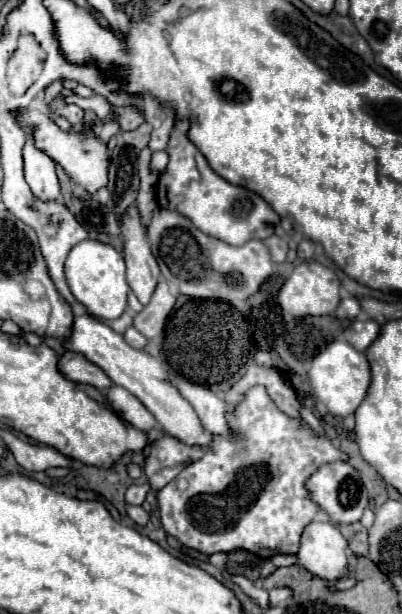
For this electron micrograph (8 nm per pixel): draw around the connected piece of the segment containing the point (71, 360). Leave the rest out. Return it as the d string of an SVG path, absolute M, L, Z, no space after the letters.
M66 352L64 356L60 356L60 372L66 378L72 378L72 382L90 384L98 390L108 390L112 386L112 380L104 374L104 370L84 358L84 354L80 352Z

